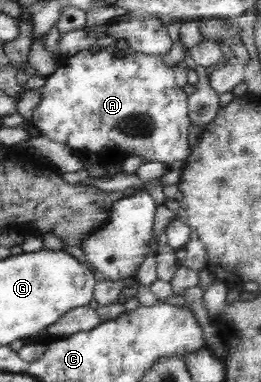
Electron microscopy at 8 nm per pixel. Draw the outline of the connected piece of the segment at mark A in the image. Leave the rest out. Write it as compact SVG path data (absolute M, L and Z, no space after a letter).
M119 48L86 49L60 60L56 70L45 77L45 84L39 88L41 100L33 110L33 126L46 138L67 144L79 153L98 153L107 147L113 152L141 156L144 163L156 161L169 166L176 160L187 160L192 152L188 145L192 121L188 95L176 85L173 67L167 66L160 56L141 53L116 56L118 51Z

